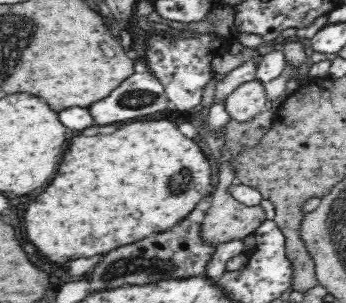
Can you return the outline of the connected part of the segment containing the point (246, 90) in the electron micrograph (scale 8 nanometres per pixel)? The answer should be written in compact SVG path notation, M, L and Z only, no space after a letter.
M258 79L241 83L226 96L225 109L235 121L251 121L257 113L267 110L267 92Z

